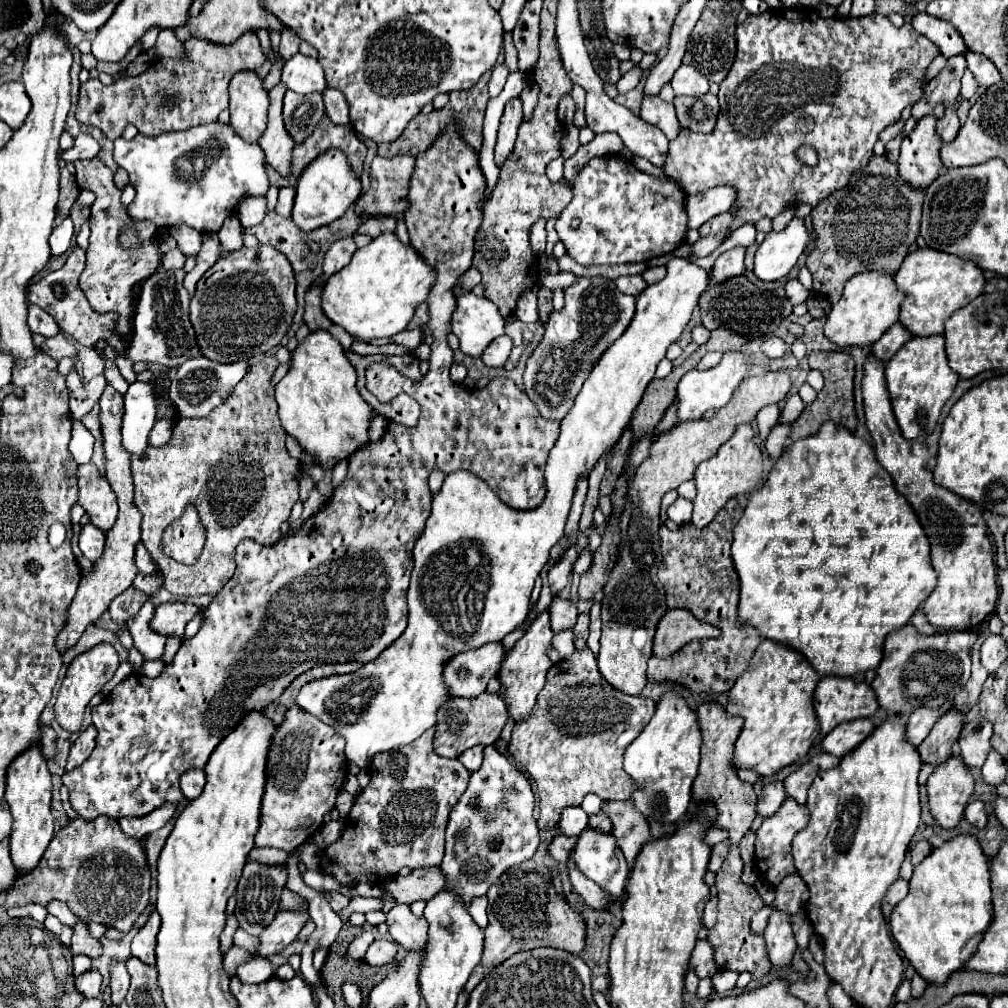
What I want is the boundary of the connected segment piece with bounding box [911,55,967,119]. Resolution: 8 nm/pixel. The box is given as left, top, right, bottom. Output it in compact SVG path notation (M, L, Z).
M963 55L949 57L947 65L941 69L941 73L927 83L927 97L921 99L919 103L915 103L915 107L911 109L911 115L915 119L921 119L925 115L931 115L935 105L939 105L939 103L943 103L945 107L955 105L957 97L959 97L959 87L961 87L959 79L965 69L967 69L967 65L965 65Z

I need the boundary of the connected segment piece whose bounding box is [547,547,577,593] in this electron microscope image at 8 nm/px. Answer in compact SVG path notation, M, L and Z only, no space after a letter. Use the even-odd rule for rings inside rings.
M569 547L569 549L559 557L559 561L549 569L547 581L549 581L551 593L557 593L559 589L563 589L563 587L569 583L569 575L573 573L573 565L575 565L575 561L577 561L575 551L577 551L575 547Z

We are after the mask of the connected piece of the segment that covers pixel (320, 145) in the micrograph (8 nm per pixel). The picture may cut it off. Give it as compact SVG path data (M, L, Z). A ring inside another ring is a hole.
M323 117L323 119L317 123L315 131L313 131L307 139L303 139L301 143L297 143L297 145L293 147L293 153L291 153L291 175L279 175L269 163L265 163L269 183L275 185L275 187L293 187L293 185L297 183L297 179L301 177L301 173L305 171L305 167L307 167L313 159L317 159L319 155L323 155L325 151L329 151L329 149L339 149L339 151L343 151L343 153L347 155L347 161L349 161L351 169L353 169L357 175L361 175L361 171L363 171L363 161L365 161L365 155L367 155L367 145L357 137L357 133L355 133L355 129L353 129L351 125L335 125L335 123L331 123L327 117Z

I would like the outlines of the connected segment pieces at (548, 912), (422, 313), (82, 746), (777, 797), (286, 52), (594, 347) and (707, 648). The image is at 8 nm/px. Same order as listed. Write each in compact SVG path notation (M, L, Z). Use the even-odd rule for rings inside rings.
M531 859L517 867L511 867L511 871L505 871L499 883L489 887L489 925L485 929L485 951L481 967L477 967L465 983L463 991L467 995L481 983L481 979L489 971L493 971L515 953L531 951L535 947L555 947L577 955L585 947L585 921L567 905L565 899L555 893L551 877L553 875L545 865L537 865Z
M421 304L417 308L413 319L407 326L408 330L424 327L429 320L429 309L427 304Z
M89 725L85 731L81 731L81 735L77 737L77 741L71 747L71 755L67 761L67 771L79 767L95 749L95 737L97 737L97 729L93 725Z
M773 781L773 783L765 785L763 797L757 801L757 815L761 815L761 817L773 815L781 807L785 797L787 797L787 793L783 787L783 781Z
M283 27L283 31L281 31L281 45L279 45L279 53L281 53L285 59L289 59L289 57L293 57L293 55L297 53L299 43L301 43L299 35L297 35L293 29Z
M581 279L573 287L565 289L565 307L559 313L549 315L549 321L545 325L545 337L529 357L523 375L525 393L529 395L529 399L535 399L545 419L563 419L563 415L567 415L567 411L573 407L575 395L587 381L591 369L597 365L601 355L611 347L611 343L621 337L633 315L635 315L635 297L619 293L611 279Z
M731 499L731 503L727 503L727 507L723 507L723 511L719 511L719 515L705 527L705 529L695 529L691 523L681 525L677 531L669 531L665 525L661 525L659 535L661 535L661 555L663 555L663 563L659 567L659 581L665 587L667 593L667 605L671 609L689 609L695 613L695 617L717 625L721 629L721 635L715 639L701 639L697 643L689 643L687 647L683 647L681 651L677 651L675 655L667 657L667 659L657 659L651 657L649 659L649 679L669 679L669 681L679 681L683 685L687 685L691 691L701 693L707 691L709 695L719 695L723 691L729 691L729 687L737 681L737 677L749 667L751 655L755 653L757 645L761 643L761 635L755 627L743 625L737 613L737 605L739 605L739 577L731 559L731 543L733 543L733 527L737 525L737 521L741 519L743 509L739 505L737 499Z

